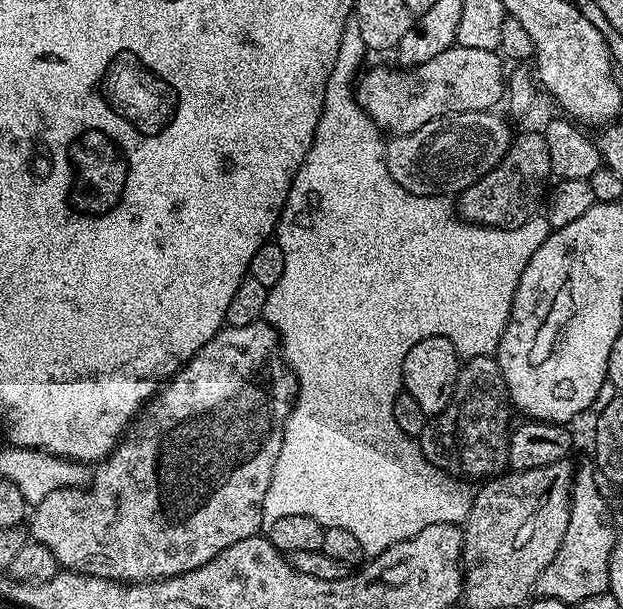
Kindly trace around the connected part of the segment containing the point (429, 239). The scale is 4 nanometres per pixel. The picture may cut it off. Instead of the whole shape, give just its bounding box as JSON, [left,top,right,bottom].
[261,24,551,558]

